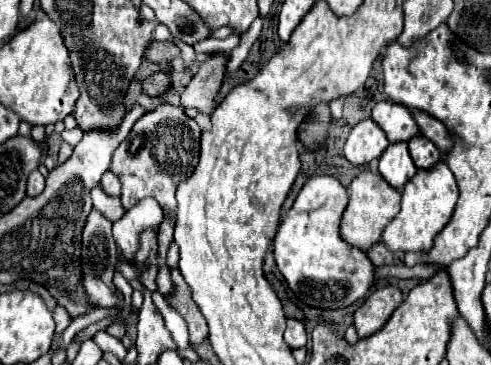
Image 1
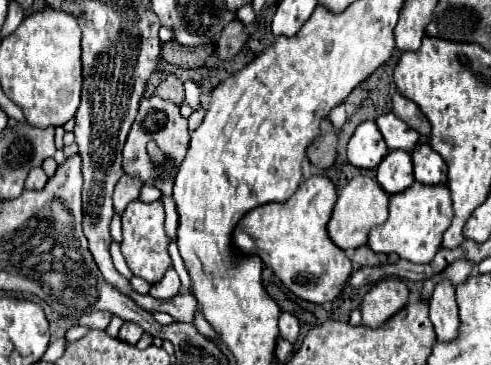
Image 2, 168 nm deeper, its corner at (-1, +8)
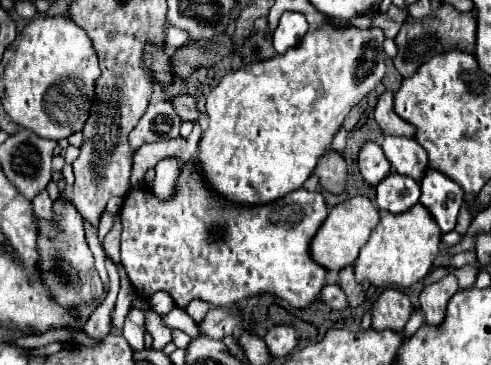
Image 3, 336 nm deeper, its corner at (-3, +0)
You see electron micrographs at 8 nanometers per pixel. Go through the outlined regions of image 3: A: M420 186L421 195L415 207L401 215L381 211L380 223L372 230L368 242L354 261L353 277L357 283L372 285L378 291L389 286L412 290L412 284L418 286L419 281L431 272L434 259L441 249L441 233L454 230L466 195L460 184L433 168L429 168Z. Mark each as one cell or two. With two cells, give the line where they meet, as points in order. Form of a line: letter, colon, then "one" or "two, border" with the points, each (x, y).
A: two, border (418, 203), (428, 212), (441, 232)

